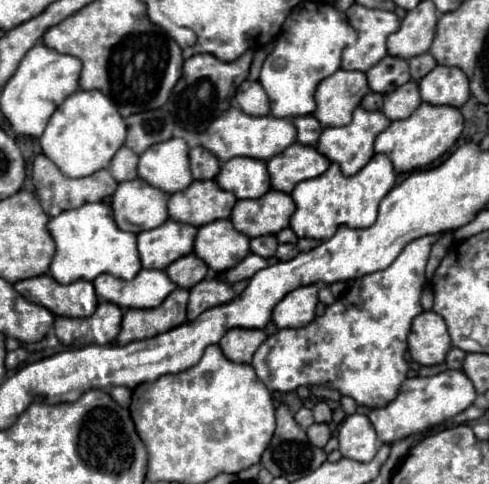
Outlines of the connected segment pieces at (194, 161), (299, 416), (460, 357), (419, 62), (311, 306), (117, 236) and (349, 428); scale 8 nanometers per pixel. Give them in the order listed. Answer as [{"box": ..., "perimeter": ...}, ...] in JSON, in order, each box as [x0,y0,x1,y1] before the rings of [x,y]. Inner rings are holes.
[{"box":[189,146,219,180],"perimeter":[[[201,146],[189,150],[189,162],[191,162],[191,174],[197,180],[213,180],[219,172],[219,160]]]},{"box":[295,408,315,430],"perimeter":[[[299,408],[297,410],[297,414],[295,414],[295,420],[297,420],[297,424],[303,428],[303,430],[307,430],[315,420],[313,420],[313,412],[309,410],[309,408]]]},{"box":[445,348,465,370],"perimeter":[[[451,348],[451,350],[449,350],[449,354],[447,354],[447,358],[445,358],[445,364],[447,364],[449,368],[461,370],[463,360],[465,360],[465,352],[461,352],[459,348]]]},{"box":[409,52,437,80],"perimeter":[[[427,52],[427,54],[421,54],[421,56],[415,56],[409,60],[409,70],[411,70],[411,78],[413,80],[421,80],[425,74],[429,74],[433,68],[437,66],[435,58]]]},{"box":[273,284,319,328],"perimeter":[[[317,284],[301,286],[289,292],[273,310],[273,324],[277,328],[303,328],[315,318],[315,308],[319,302]]]},{"box":[47,202,141,284],"perimeter":[[[107,202],[83,204],[81,208],[65,210],[49,220],[47,230],[57,246],[49,266],[49,276],[53,276],[53,280],[59,284],[71,284],[73,280],[95,280],[105,272],[111,276],[121,276],[121,280],[131,280],[141,270],[137,238],[135,234],[121,232],[117,228],[111,206]]]},{"box":[337,414,379,462],"perimeter":[[[351,414],[347,416],[337,432],[339,438],[339,452],[345,458],[357,460],[357,462],[369,462],[379,450],[379,440],[375,434],[373,424],[369,424],[369,418],[365,414]]]}]

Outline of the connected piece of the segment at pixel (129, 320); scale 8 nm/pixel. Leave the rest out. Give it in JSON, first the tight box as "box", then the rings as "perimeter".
{"box":[117,288,189,346],"perimeter":[[[175,288],[161,306],[151,310],[127,310],[123,314],[121,332],[117,336],[117,344],[125,346],[133,340],[143,340],[161,332],[167,332],[169,328],[181,326],[185,318],[185,308],[189,300],[189,290]]]}

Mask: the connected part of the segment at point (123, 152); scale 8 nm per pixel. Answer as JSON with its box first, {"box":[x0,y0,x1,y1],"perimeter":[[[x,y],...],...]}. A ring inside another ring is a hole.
{"box":[109,146,139,182],"perimeter":[[[127,146],[119,148],[117,154],[115,154],[113,160],[111,160],[111,166],[109,166],[111,176],[113,176],[117,182],[135,180],[135,178],[137,178],[137,160],[139,160],[139,156],[137,156],[133,150],[129,150]]]}

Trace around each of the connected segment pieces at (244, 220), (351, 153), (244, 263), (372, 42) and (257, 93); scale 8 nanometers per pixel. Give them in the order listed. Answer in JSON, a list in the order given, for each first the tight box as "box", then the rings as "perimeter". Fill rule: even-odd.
[{"box":[231,190,295,238],"perimeter":[[[269,190],[257,200],[237,200],[231,222],[241,234],[255,238],[265,234],[277,234],[287,228],[293,212],[295,204],[289,194]]]},{"box":[317,106,391,176],"perimeter":[[[361,106],[355,108],[353,112],[353,120],[347,126],[339,126],[339,128],[323,128],[319,142],[317,142],[317,152],[321,152],[323,156],[327,156],[331,162],[337,162],[341,166],[341,172],[345,176],[353,176],[357,174],[371,158],[373,158],[373,142],[377,138],[377,134],[381,134],[391,122],[383,116],[383,112],[369,112],[363,110]]]},{"box":[219,254,267,284],"perimeter":[[[249,254],[245,256],[245,260],[241,260],[241,264],[233,266],[231,270],[225,270],[219,274],[219,280],[227,282],[227,284],[235,284],[239,280],[247,280],[253,274],[257,274],[261,268],[267,268],[267,260],[257,256],[257,254]]]},{"box":[341,4,399,72],"perimeter":[[[353,4],[347,12],[349,24],[357,30],[359,38],[353,46],[343,50],[341,68],[367,72],[383,56],[387,56],[387,36],[397,32],[399,18],[387,10],[371,10]]]},{"box":[235,80,269,116],"perimeter":[[[245,80],[235,94],[241,110],[249,116],[267,116],[269,114],[269,98],[259,82]]]}]

